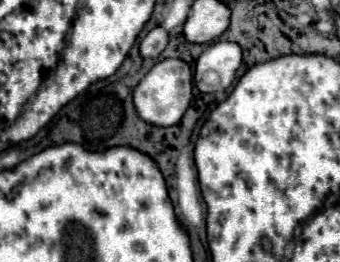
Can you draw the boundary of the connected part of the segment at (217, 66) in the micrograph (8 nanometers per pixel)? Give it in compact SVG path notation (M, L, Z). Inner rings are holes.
M216 41L204 49L200 55L200 65L196 63L196 81L200 89L226 89L236 77L236 71L242 65L242 49L232 41ZM214 71L218 75L218 83L210 85L204 81L204 75Z

